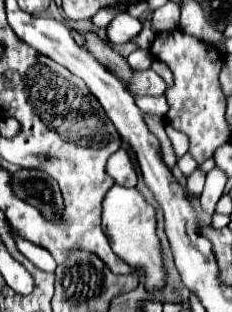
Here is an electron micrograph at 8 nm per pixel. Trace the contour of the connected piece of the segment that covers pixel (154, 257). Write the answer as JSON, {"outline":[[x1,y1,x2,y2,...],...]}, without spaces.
{"outline":[[113,185,105,199,103,199,103,213,101,213,103,231,109,239,109,245,117,257,121,257,131,267,145,273,145,289,149,295,161,291,167,283,167,273,163,269,163,253,161,243,157,237,157,213,155,207,145,201,145,197,137,191,137,187,123,187]]}

